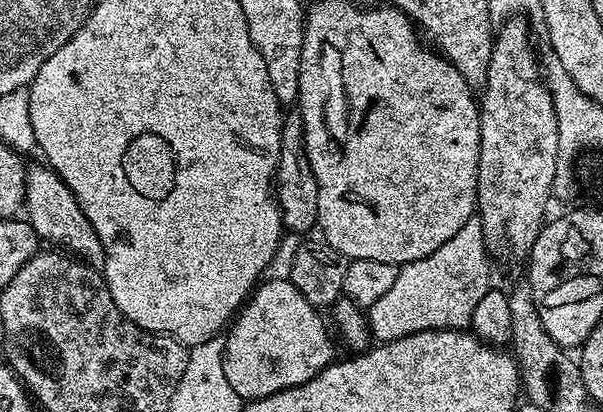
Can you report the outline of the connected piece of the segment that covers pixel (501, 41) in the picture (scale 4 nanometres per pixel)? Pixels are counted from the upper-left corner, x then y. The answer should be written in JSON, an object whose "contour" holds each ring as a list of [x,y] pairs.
{"contour":[[[514,16],[505,19],[500,23],[493,39],[493,51],[491,52],[491,68],[487,72],[487,84],[479,94],[479,109],[481,111],[481,143],[479,144],[479,168],[477,169],[477,209],[476,213],[481,214],[481,238],[485,241],[488,257],[501,262],[517,262],[528,259],[531,248],[539,236],[542,226],[547,221],[545,209],[551,203],[553,193],[553,181],[557,171],[557,157],[559,156],[559,124],[555,116],[555,104],[551,100],[551,92],[545,87],[544,81],[539,77],[539,54],[533,51],[533,42],[529,39],[529,26],[526,19],[521,16]]]}

